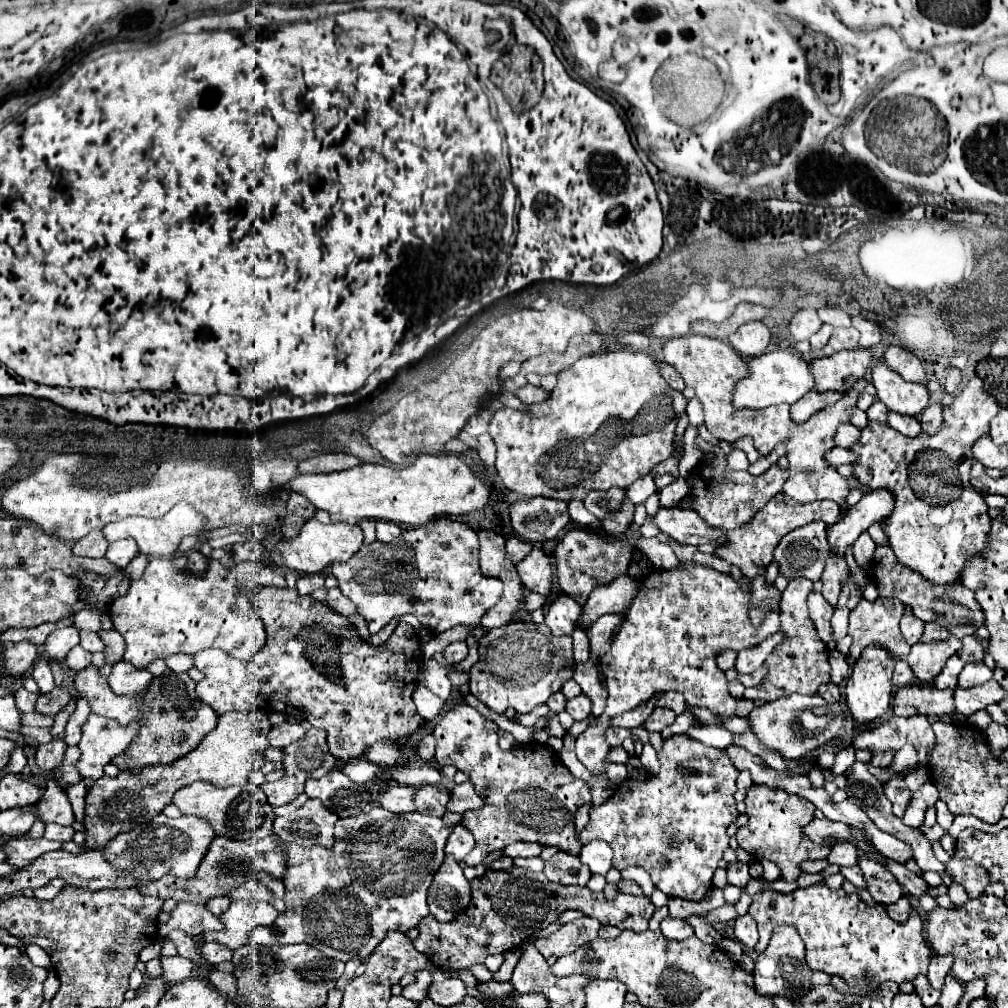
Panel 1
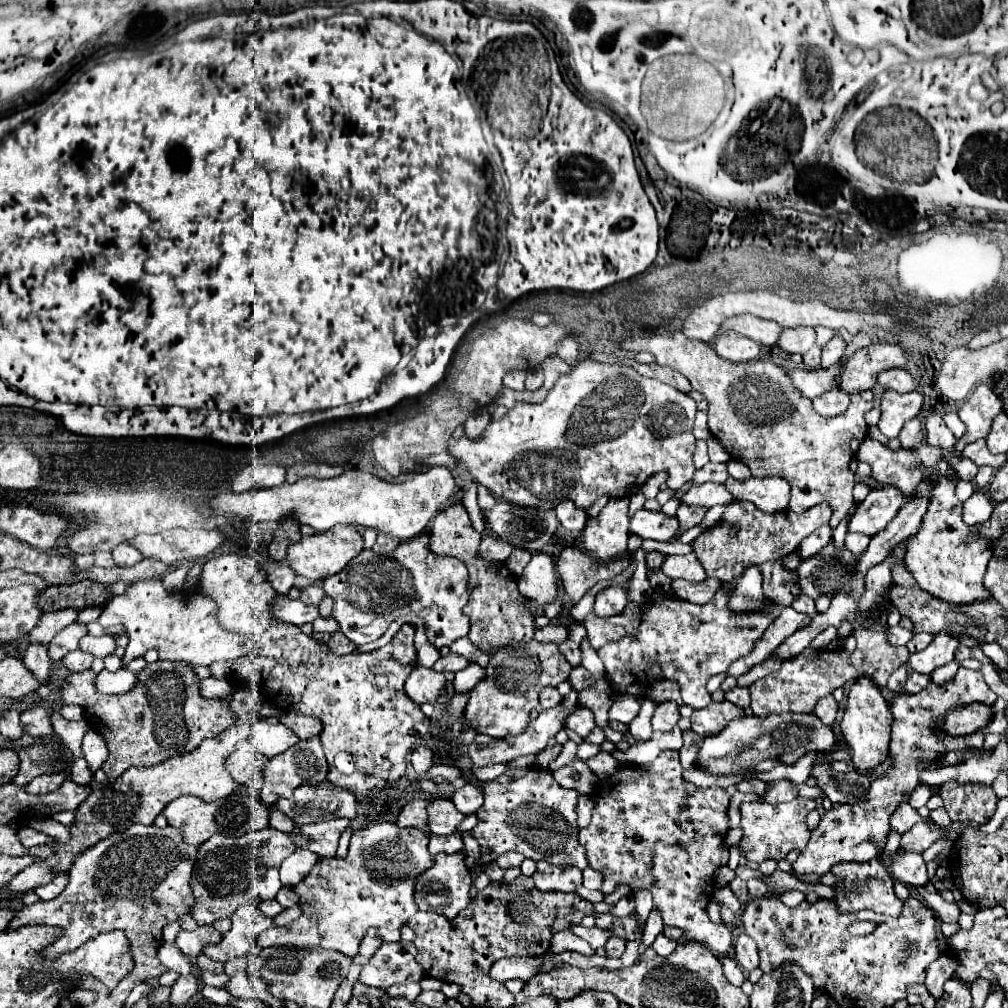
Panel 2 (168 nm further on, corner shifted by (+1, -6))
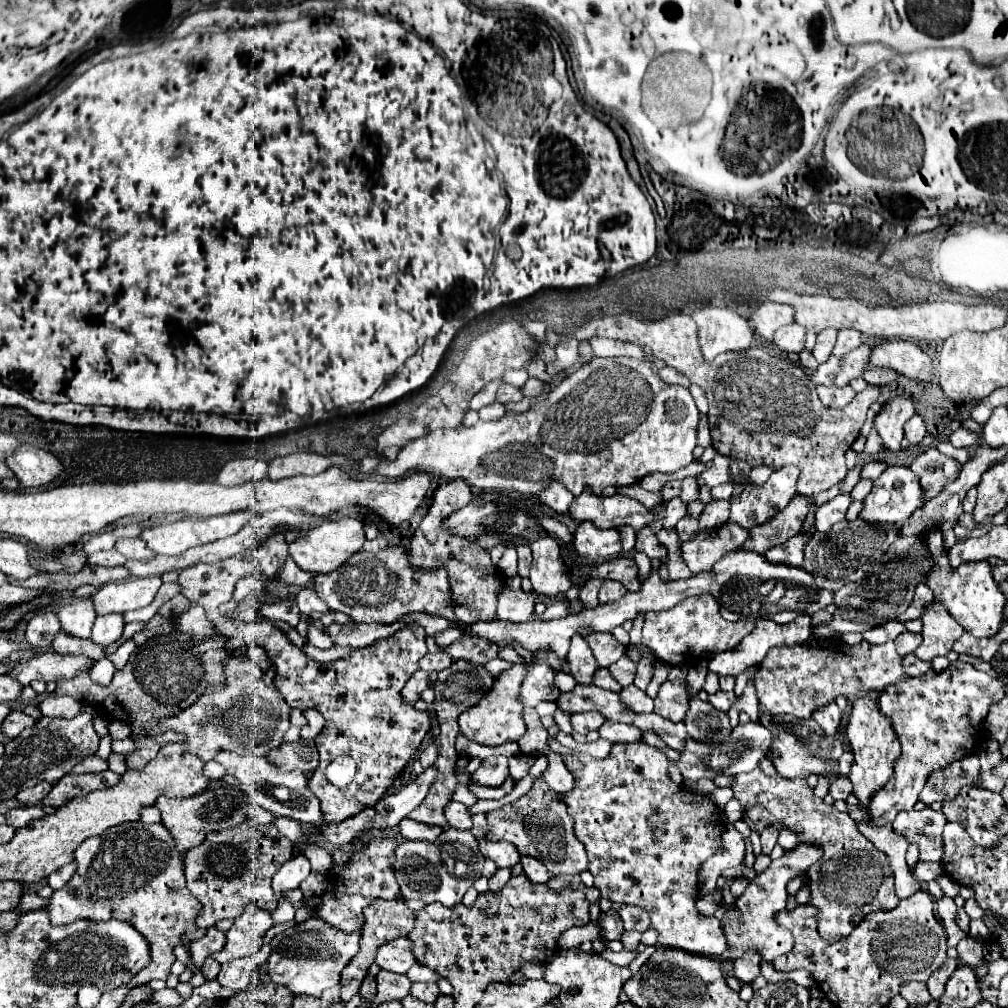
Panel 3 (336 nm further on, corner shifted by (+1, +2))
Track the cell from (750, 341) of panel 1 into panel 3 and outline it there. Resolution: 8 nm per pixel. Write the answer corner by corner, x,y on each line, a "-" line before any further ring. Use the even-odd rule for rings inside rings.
701,307
691,317
697,323
703,357
715,357
725,351
741,351
753,341
753,331
747,319
733,309

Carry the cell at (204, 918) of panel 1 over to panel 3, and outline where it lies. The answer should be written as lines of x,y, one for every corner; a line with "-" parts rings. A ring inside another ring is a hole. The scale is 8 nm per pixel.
215,927
207,929
207,935
205,935
203,939
199,939
199,941
193,941
191,947
189,947
193,965
199,969
199,967
203,965
203,961
205,961
209,955
217,953
219,949
223,949
223,945
225,945
225,933
217,931

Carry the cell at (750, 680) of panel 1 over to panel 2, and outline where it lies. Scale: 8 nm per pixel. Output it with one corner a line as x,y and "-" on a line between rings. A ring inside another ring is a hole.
733,687
725,693
725,697
737,705
741,705
743,709
749,707
749,687

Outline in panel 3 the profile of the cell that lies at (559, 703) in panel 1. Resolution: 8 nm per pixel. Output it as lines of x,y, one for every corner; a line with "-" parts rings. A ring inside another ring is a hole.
543,657
529,663
529,671
519,693
523,707
537,707
539,701
555,701
557,697
559,689
553,683
553,669
549,667
549,663

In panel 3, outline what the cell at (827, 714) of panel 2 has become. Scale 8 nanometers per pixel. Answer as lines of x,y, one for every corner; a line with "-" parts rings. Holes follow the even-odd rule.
831,703
831,705
825,705
825,707
821,707
821,709
817,709
815,713
813,713
813,719
819,723
819,727
825,731
825,733
829,733
829,735
835,735
837,733
837,729
839,729
839,723
841,723
841,709
835,705
835,703

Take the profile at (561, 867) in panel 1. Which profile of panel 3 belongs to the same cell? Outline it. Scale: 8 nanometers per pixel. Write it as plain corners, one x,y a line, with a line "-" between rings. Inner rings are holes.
521,857
521,865
523,865
525,877
531,879
533,883
547,883
551,879
545,865
541,861
535,861
533,857

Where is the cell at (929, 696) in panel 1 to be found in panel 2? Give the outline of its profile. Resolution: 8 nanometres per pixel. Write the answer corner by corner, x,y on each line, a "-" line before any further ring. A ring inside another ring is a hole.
983,703
965,705
963,709
953,709
947,713
947,717
941,721
941,729
949,735
969,735
983,729
989,723
991,715
993,711

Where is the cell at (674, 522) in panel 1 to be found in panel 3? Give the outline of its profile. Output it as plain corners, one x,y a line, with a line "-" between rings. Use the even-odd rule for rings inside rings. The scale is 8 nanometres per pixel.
583,489
579,497
571,503
571,519
577,523
591,521
599,529
615,529
621,525
631,525
633,529
643,529
651,525
653,517
647,507
643,507
639,501
625,497
625,495
595,495
589,489

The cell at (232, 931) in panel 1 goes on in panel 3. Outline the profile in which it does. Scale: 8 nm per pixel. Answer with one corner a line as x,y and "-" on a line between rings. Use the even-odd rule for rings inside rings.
247,905
241,917
237,917
233,927
227,931
227,943
223,951
213,953
213,959
219,963
227,963
239,957
251,957
255,951
261,949
263,937
273,925
275,923
269,911

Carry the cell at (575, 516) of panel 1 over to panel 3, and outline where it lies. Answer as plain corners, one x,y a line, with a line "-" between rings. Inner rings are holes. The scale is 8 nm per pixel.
551,481
543,491
539,491
537,499
547,509
551,509
555,515
567,515
567,509
569,509
569,505
573,501
573,495
571,495
571,491
565,489
563,483

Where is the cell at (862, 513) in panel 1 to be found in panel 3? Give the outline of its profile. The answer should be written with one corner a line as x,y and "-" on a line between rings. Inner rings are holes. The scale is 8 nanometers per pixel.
887,467
875,481
873,489
865,499
865,509
861,511
861,519
865,521
879,521
879,523
905,523
919,507
923,507
927,501
919,479
915,473
911,473
909,467

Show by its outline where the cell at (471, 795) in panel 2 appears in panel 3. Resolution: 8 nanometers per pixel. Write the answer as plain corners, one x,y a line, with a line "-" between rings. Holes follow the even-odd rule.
507,761
497,763
497,765
489,765
489,763
481,763
481,767
473,773
471,781
479,783
479,785
489,785
489,787
499,787
505,783
505,779
509,777
509,767

